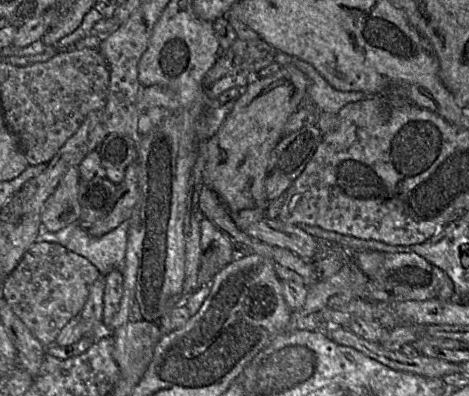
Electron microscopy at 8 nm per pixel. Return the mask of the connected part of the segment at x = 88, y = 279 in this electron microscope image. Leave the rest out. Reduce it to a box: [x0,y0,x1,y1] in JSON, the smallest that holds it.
[3,240,100,351]

